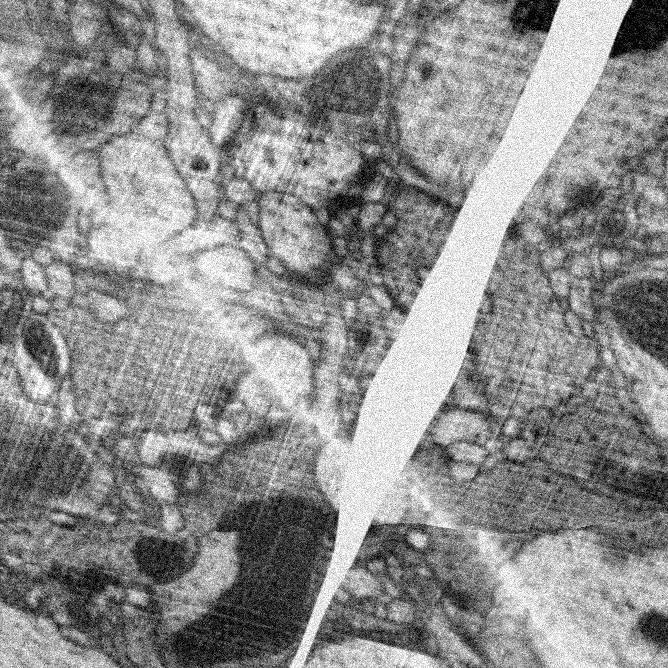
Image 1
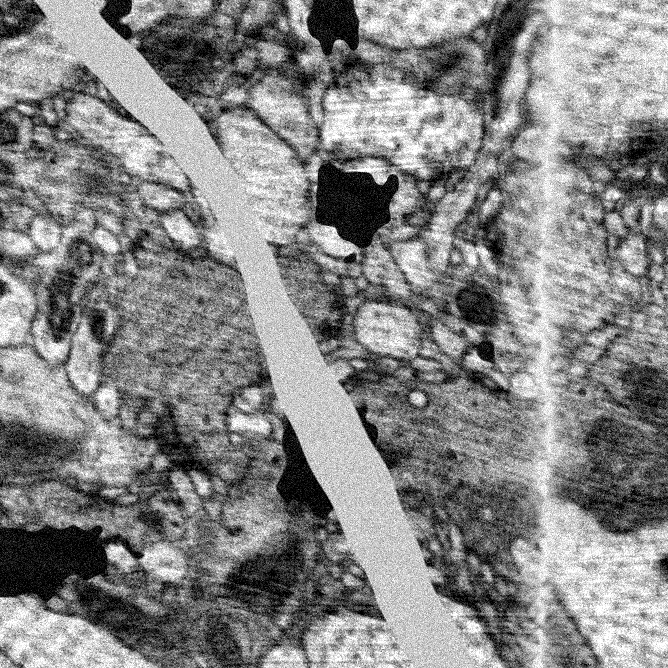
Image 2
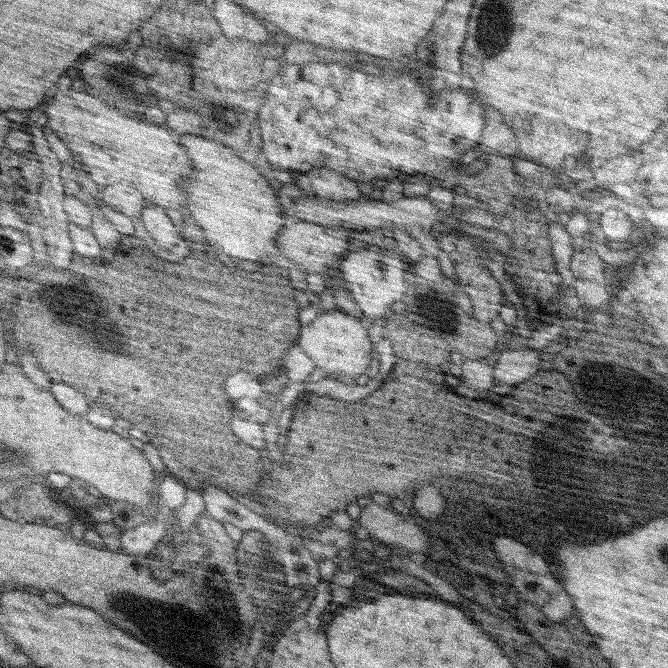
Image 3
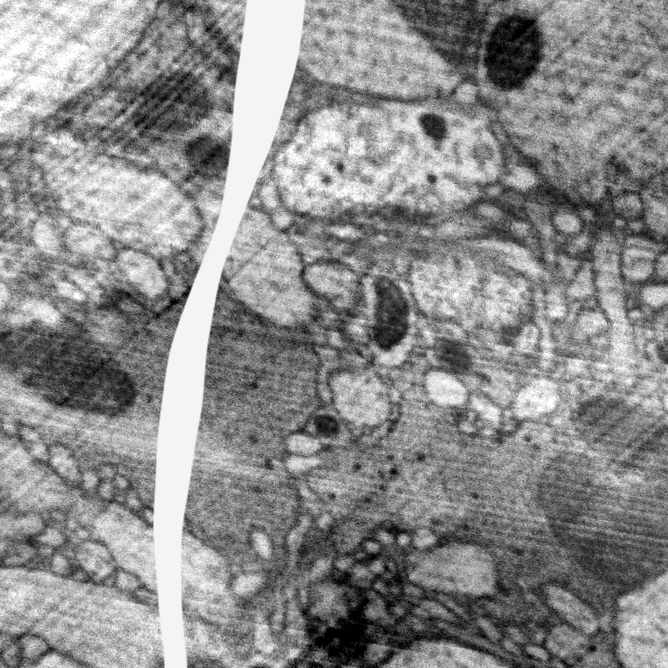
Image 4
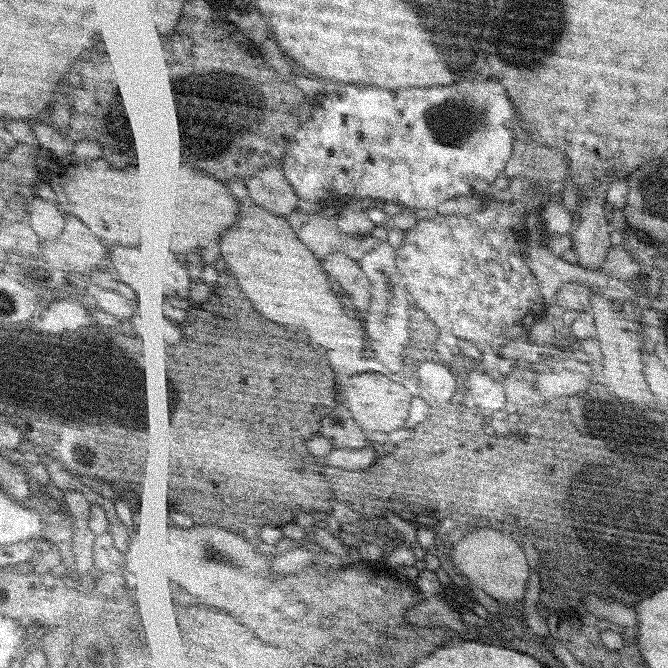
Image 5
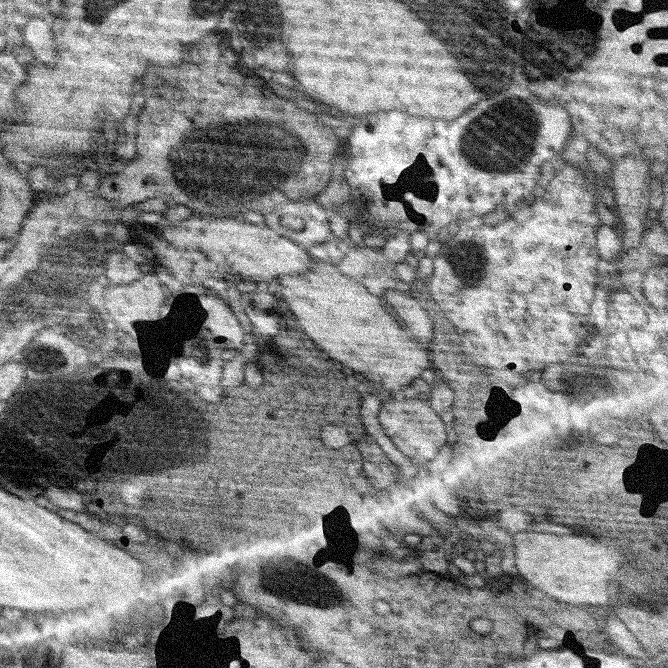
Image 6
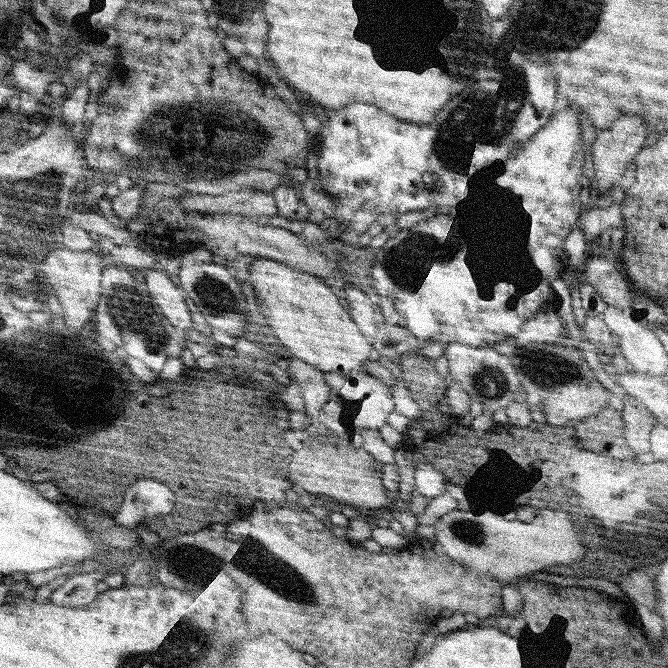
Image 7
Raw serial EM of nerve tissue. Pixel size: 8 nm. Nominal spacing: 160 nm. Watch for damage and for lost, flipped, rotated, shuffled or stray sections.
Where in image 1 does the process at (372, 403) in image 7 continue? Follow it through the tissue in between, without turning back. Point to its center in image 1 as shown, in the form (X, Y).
(283, 367)

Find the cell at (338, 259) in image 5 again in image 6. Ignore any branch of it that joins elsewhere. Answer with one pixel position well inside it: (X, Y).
(410, 310)

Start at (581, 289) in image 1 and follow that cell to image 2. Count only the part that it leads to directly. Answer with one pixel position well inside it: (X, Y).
(632, 254)

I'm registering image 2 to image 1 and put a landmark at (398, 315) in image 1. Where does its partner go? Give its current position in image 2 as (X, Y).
(501, 286)

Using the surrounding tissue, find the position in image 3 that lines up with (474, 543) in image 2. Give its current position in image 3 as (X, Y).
(439, 544)

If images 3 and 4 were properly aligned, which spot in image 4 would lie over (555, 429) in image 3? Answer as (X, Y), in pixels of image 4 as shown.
(561, 466)

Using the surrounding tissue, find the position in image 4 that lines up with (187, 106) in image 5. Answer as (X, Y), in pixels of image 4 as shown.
(158, 110)

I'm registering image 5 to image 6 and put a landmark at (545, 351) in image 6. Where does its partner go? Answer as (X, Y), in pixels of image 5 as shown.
(496, 335)

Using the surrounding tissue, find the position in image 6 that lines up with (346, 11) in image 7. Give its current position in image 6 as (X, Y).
(377, 20)

